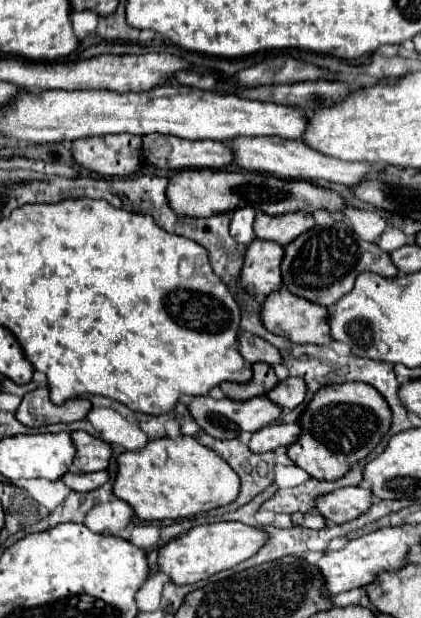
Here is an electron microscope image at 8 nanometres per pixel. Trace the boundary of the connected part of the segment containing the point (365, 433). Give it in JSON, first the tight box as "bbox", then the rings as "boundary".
{"bbox":[287,382,391,480],"boundary":[[[345,382],[345,384],[335,384],[335,386],[321,388],[315,394],[315,398],[309,402],[307,410],[301,414],[299,426],[301,426],[301,436],[295,444],[289,446],[289,450],[287,450],[289,458],[299,468],[309,472],[313,478],[339,480],[349,472],[349,468],[353,464],[367,458],[369,452],[375,450],[375,446],[381,442],[381,438],[389,432],[389,428],[391,428],[391,408],[387,408],[387,400],[383,400],[379,396],[379,392],[375,392],[375,388],[371,388],[371,384]]]}

